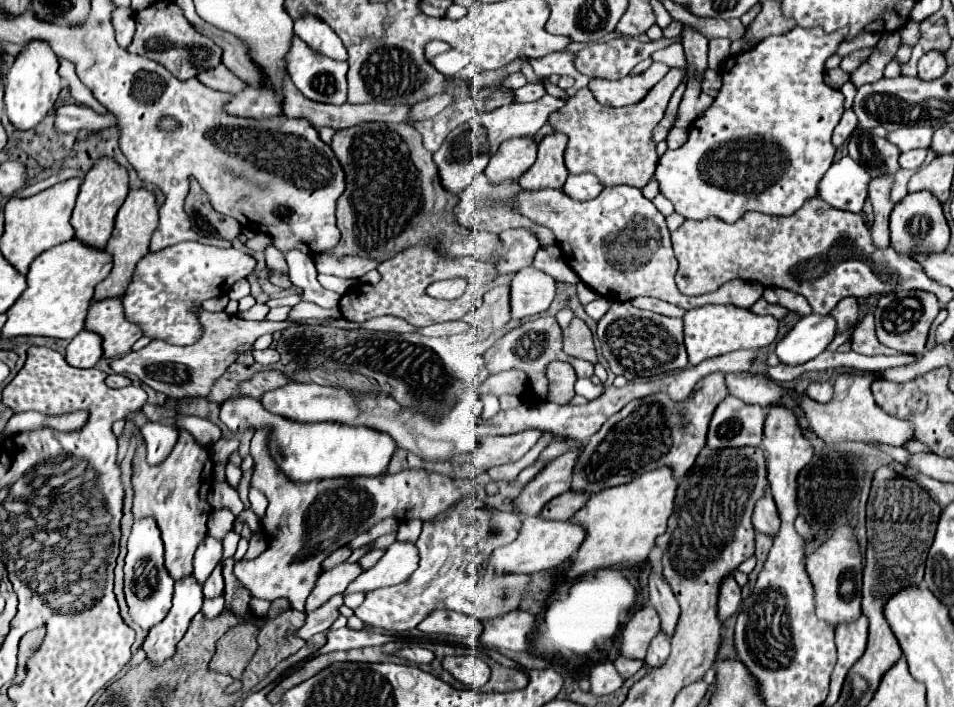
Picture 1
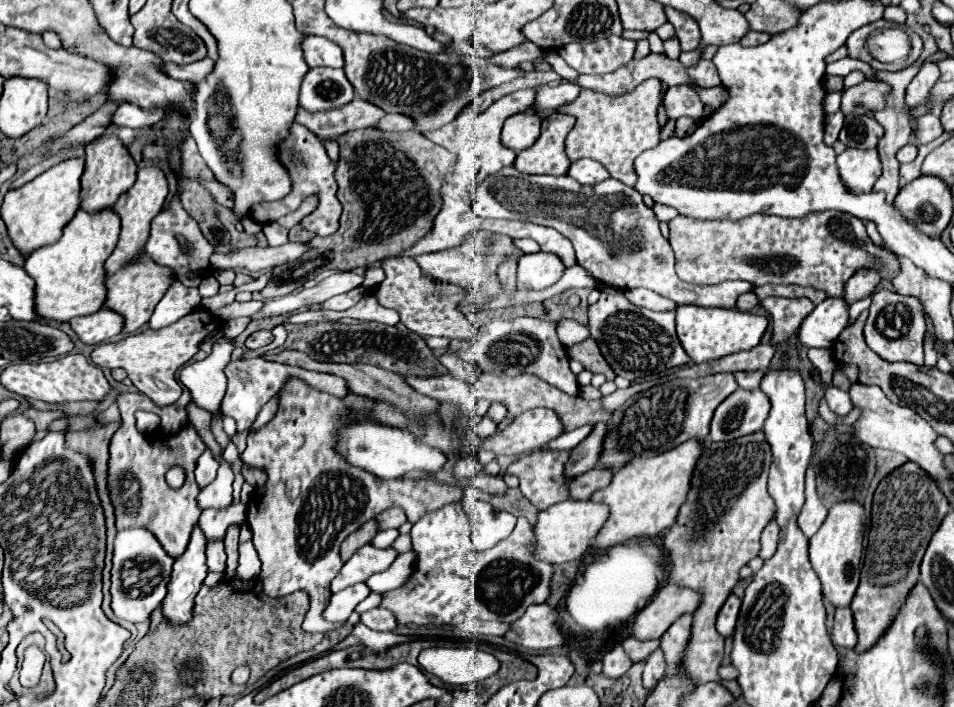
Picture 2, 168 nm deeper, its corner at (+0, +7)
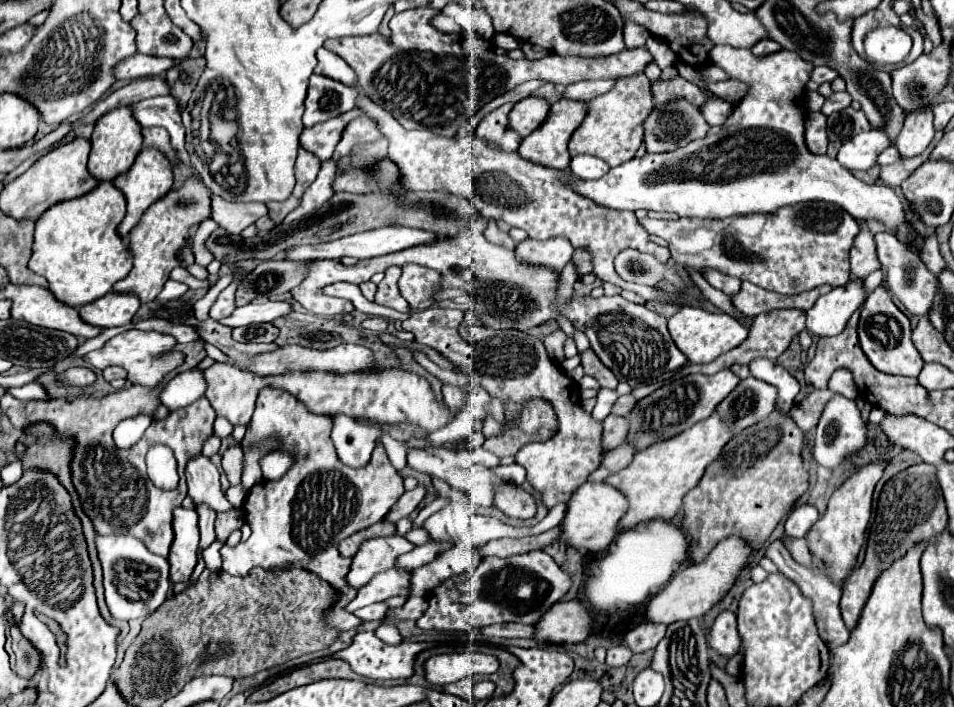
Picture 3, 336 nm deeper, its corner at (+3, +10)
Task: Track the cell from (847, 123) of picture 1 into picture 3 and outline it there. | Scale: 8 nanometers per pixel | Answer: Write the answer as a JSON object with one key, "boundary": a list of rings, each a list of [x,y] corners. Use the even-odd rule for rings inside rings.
{"boundary":[[[807,113],[805,115],[805,143],[815,153],[827,151],[827,133],[825,133],[825,121],[827,117],[821,113]]]}

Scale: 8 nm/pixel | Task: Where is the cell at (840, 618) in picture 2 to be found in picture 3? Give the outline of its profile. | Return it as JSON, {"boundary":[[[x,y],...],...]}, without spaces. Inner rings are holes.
{"boundary":[[[775,541],[769,549],[767,549],[767,557],[779,567],[779,571],[793,583],[797,583],[797,587],[801,589],[801,593],[813,601],[813,611],[815,611],[815,623],[819,629],[821,639],[825,641],[825,645],[829,649],[835,649],[839,645],[843,645],[849,639],[849,629],[845,627],[843,619],[841,619],[841,611],[839,611],[839,599],[841,599],[841,587],[835,585],[833,581],[829,581],[823,573],[815,573],[805,565],[799,565],[793,561],[793,557],[789,555],[789,551],[785,549],[785,545],[781,541]]]}

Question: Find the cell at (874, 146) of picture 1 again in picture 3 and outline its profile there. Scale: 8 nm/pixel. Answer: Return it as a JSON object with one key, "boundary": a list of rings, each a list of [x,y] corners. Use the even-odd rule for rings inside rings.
{"boundary":[[[847,107],[839,113],[833,113],[827,117],[827,135],[829,141],[849,141],[853,135],[861,131],[869,131],[871,125],[867,123],[867,117],[863,111],[855,111],[853,107]]]}

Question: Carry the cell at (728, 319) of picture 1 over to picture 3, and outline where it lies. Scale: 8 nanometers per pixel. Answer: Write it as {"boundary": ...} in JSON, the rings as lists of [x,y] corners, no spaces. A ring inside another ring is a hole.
{"boundary":[[[681,307],[667,321],[667,327],[669,327],[669,333],[671,333],[677,349],[681,349],[691,363],[711,363],[719,355],[735,349],[749,335],[749,329],[743,327],[731,315],[725,315],[725,313],[709,313],[709,311],[701,309],[701,307]]]}

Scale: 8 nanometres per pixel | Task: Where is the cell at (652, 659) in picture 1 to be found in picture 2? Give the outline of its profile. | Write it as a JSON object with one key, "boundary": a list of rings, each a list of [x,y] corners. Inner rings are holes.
{"boundary":[[[658,648],[654,650],[648,658],[646,658],[646,668],[644,668],[644,688],[654,688],[656,682],[664,676],[664,670],[666,670],[666,662],[664,662],[664,652]]]}

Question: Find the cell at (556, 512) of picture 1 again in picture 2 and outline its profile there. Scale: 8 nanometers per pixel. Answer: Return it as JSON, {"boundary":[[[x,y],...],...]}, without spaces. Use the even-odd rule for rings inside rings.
{"boundary":[[[588,470],[580,476],[576,476],[570,484],[568,484],[568,492],[572,500],[588,500],[598,488],[604,488],[610,484],[614,472],[610,470]]]}

